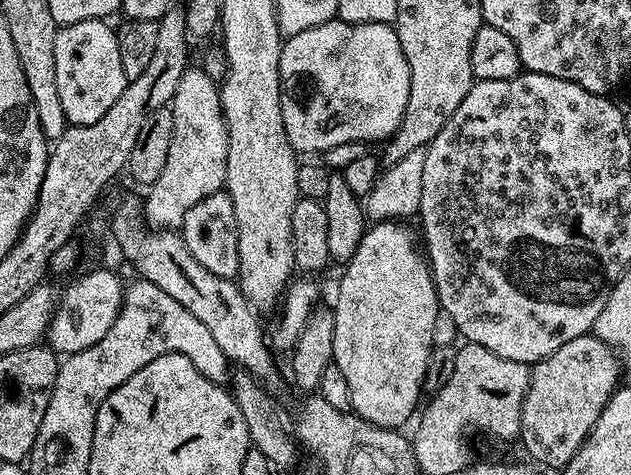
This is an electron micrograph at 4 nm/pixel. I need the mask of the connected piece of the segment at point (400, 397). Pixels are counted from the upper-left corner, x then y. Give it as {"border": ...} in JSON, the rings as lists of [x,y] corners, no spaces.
{"border":[[[400,220],[391,222],[378,222],[369,225],[365,229],[362,240],[354,252],[354,256],[343,267],[344,275],[340,278],[340,287],[336,290],[336,306],[334,305],[334,356],[332,361],[338,368],[342,368],[342,376],[346,376],[346,388],[350,388],[351,413],[357,414],[362,420],[366,420],[375,426],[381,426],[387,430],[395,430],[403,427],[403,422],[417,413],[421,405],[420,393],[425,393],[425,378],[427,376],[427,364],[431,360],[434,347],[432,337],[436,334],[436,317],[441,317],[442,311],[440,301],[436,295],[436,285],[432,279],[431,269],[426,261],[425,255],[416,251],[416,242],[412,234],[407,230],[405,223]]]}

